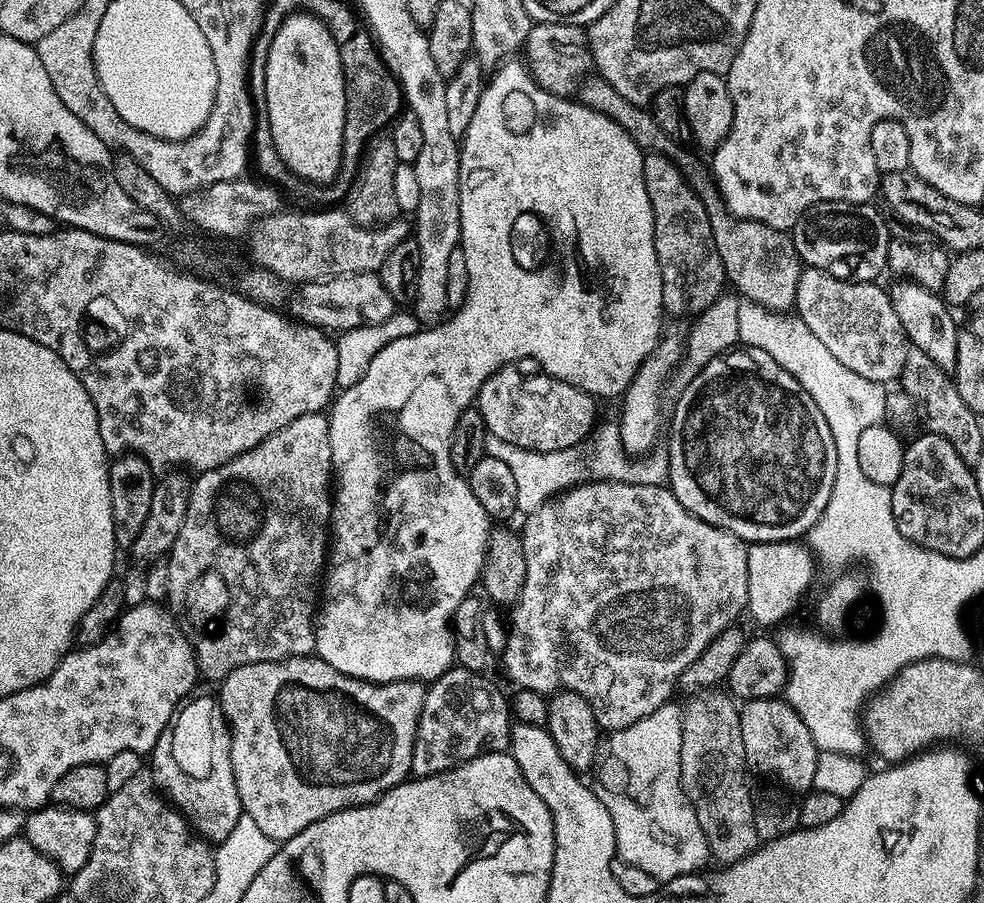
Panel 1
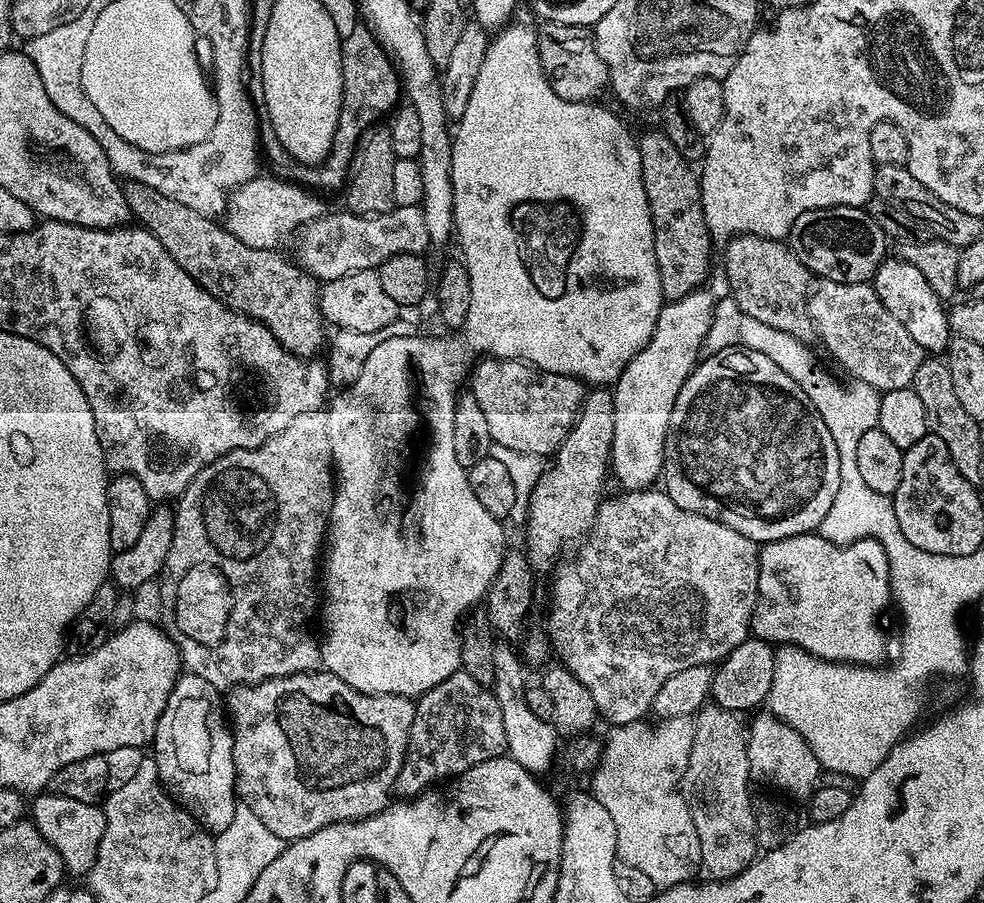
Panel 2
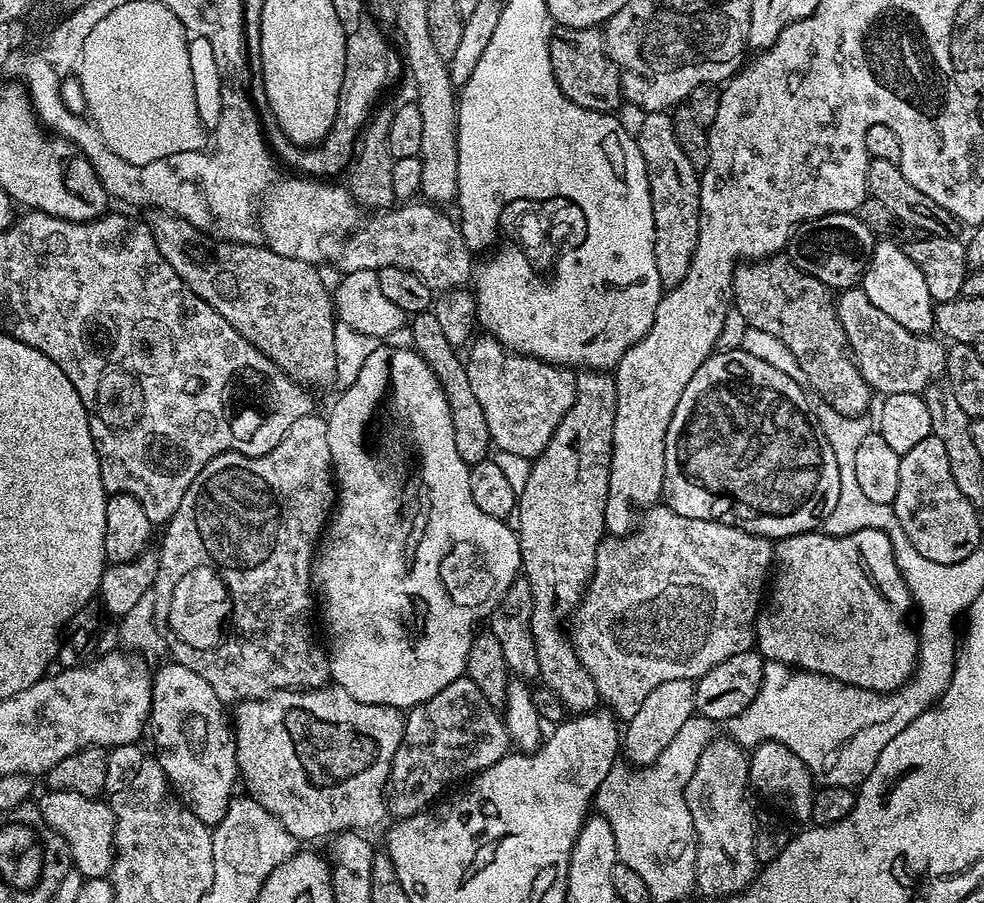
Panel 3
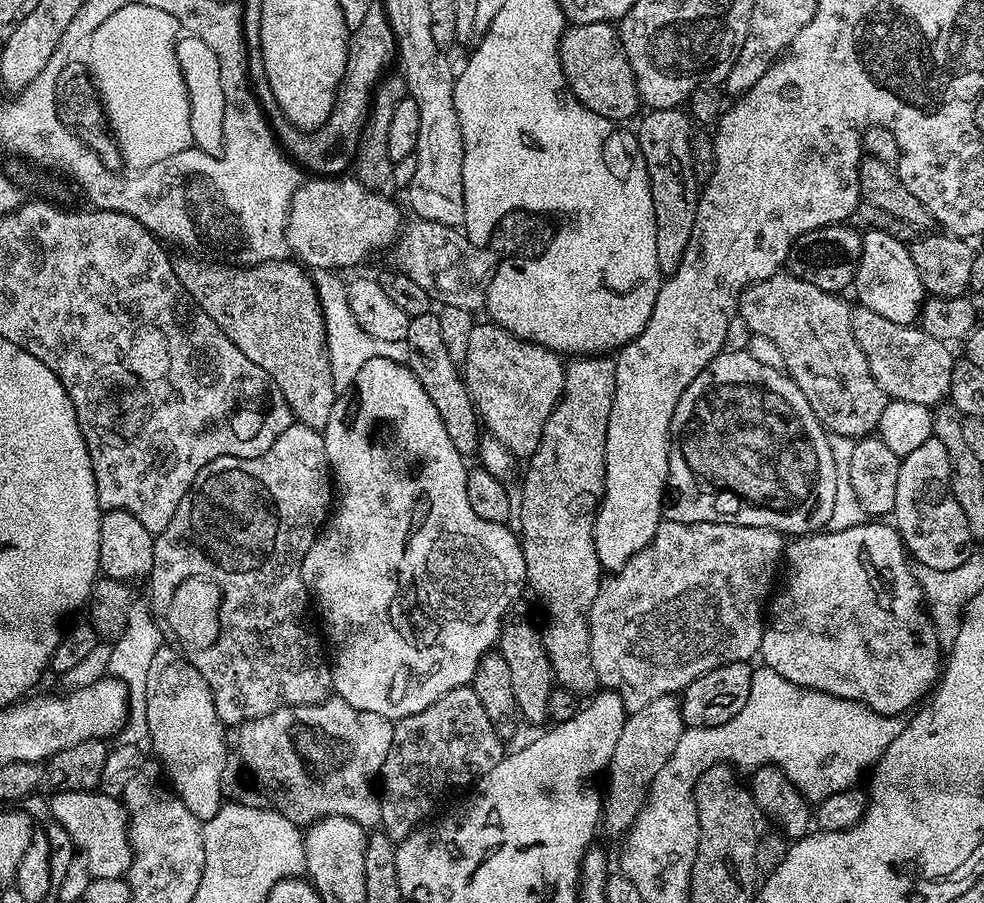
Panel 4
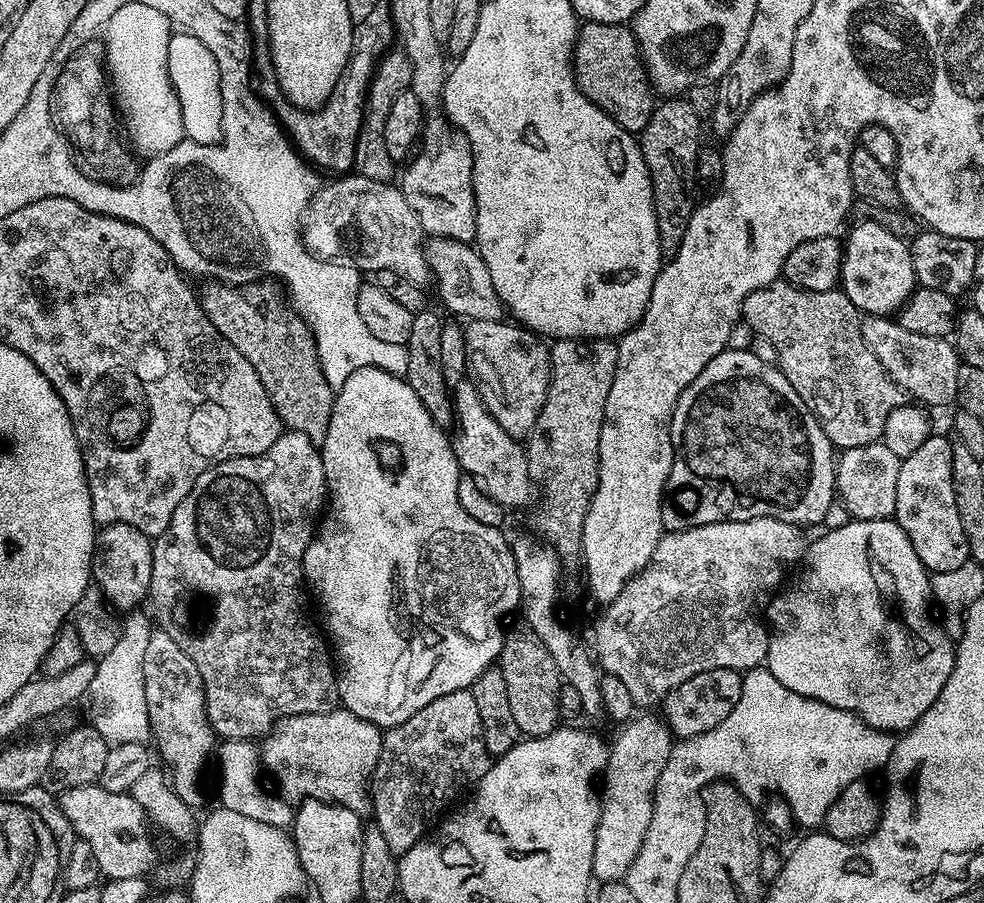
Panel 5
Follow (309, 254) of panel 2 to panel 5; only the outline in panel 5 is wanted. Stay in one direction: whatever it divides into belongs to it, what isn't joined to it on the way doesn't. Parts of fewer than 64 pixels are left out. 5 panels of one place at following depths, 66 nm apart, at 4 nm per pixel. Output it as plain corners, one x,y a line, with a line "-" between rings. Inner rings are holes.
438,236
427,241
426,257
436,292
454,315
464,316
465,321
505,319
506,309
494,290
490,270
471,243

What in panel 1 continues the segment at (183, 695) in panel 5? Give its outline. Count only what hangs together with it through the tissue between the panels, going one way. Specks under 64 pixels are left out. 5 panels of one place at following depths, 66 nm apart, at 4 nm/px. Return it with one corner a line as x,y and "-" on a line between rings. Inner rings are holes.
215,695
196,696
181,703
178,714
162,730
150,753
152,782
170,798
197,836
218,845
234,830
242,814
238,786
230,762
232,733

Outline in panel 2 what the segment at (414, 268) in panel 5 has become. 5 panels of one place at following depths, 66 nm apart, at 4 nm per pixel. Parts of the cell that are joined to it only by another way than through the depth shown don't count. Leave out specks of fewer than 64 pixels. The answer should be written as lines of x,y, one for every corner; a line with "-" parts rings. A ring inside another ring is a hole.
257,174
254,179
232,189
222,224
234,238
246,242
246,246
276,250
291,232
299,233
311,220
325,215
326,207
315,191
281,180
275,174
267,175

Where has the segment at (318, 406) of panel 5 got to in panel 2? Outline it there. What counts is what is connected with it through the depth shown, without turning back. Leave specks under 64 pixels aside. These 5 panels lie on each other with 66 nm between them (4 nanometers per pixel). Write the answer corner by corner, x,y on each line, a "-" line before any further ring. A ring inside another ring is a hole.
137,180
127,181
123,185
123,190
129,213
135,219
136,216
140,219
137,220
139,227
146,228
150,234
154,234
154,238
158,238
158,242
166,246
170,258
174,258
174,262
178,262
178,266
182,266
182,270
186,270
186,274
190,274
190,278
194,278
194,282
198,282
202,290
214,294
214,298
221,300
226,307
265,324
270,334
274,334
274,338
287,352
301,358
312,358
319,353
316,351
320,347
325,347
326,321
320,312
321,285
316,277
304,271
299,263
291,259
288,261
286,257
279,256
279,251
271,248
246,246
246,242
234,238
234,234
230,234
227,228
217,223
213,217
198,214
198,210
190,210
190,206
182,206
182,202
174,202
174,198
166,198
158,194
158,190
140,184

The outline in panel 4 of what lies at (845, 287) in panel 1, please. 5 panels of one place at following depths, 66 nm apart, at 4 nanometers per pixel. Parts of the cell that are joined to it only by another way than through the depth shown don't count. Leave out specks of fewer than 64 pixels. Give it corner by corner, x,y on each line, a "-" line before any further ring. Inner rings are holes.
856,306
852,308
852,329
858,346
862,346
862,354
866,354
868,359
870,374
874,374
878,386
882,386
884,393
891,399
927,405
930,400
928,396
938,395
940,388
942,392
942,382
952,377
954,355
952,356
951,350
948,349
951,347
945,341
926,334
919,326
890,322
890,318
882,318
882,314
874,314
874,310

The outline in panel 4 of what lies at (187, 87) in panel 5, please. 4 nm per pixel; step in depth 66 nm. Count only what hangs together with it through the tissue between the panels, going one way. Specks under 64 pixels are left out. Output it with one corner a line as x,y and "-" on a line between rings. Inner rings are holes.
181,35
176,42
178,66
185,79
190,104
190,134
193,145
211,156
224,151
224,119
226,118
226,94
222,94
222,73
216,72
218,58
206,42
197,36

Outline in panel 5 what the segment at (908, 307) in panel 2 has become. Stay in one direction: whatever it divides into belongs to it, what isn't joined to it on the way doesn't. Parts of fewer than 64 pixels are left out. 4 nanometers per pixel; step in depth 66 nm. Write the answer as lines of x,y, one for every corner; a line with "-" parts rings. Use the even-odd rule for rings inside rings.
862,220
853,225
848,240
843,241
844,261
840,267
839,287
861,314
891,317
918,287
912,249
890,234
890,230
882,230
882,226
874,222

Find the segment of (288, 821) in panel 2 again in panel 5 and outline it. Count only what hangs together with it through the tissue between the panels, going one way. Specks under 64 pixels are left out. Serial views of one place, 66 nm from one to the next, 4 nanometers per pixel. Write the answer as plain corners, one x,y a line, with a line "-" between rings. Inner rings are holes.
337,706
331,712
287,716
285,720
278,720
272,731
263,737
259,753
267,775
269,772
276,779
276,784
280,787
279,795
285,800
321,800
327,804
337,804
346,810
368,814
372,811
370,781
374,766
378,762
381,739
381,729
376,725
350,714
342,706

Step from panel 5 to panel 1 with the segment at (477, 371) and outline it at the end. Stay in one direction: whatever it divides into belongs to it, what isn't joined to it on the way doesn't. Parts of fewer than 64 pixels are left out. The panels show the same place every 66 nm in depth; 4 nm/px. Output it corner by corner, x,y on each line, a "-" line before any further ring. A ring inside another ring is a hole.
519,367
498,368
482,382
474,404
488,427
489,436
535,452
566,450
583,445
597,425
597,401
582,390
547,374
523,376

